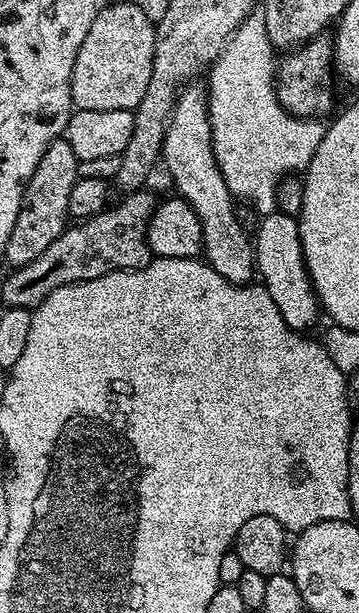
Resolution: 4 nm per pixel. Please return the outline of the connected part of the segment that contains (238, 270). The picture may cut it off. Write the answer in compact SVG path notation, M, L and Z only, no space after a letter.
M199 83L188 85L179 94L165 131L161 165L162 168L167 168L167 173L175 184L174 192L191 204L197 211L197 219L201 219L202 256L206 264L211 265L217 275L229 279L229 283L250 285L257 277L255 247L249 233L243 230L243 225L235 214L236 202L225 183L225 175L221 175L217 167L207 103L207 89Z

